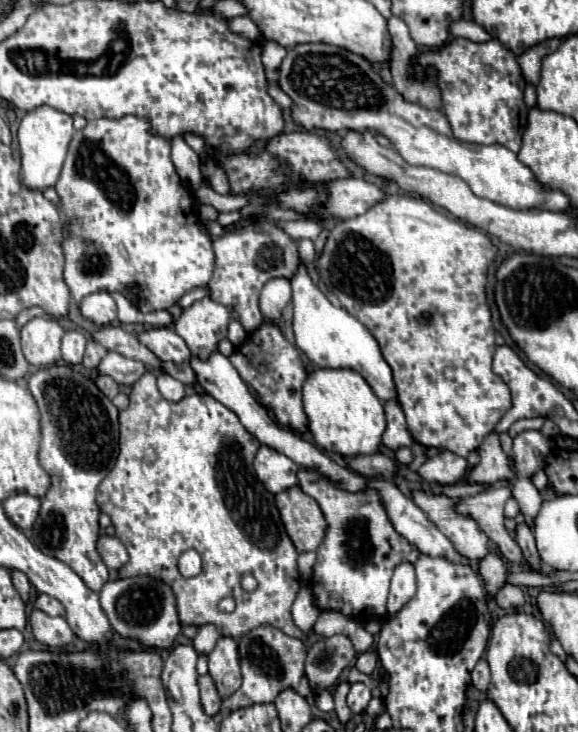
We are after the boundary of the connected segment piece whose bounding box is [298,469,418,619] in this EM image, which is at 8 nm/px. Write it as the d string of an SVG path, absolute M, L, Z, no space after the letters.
M298 469L298 471L300 471L298 485L306 495L316 499L328 521L326 539L316 549L318 561L314 565L314 577L312 577L314 581L312 591L316 597L316 605L322 611L334 609L334 611L342 611L348 617L358 617L358 619L364 619L364 613L386 617L388 613L386 599L388 599L392 571L402 561L414 563L418 551L400 533L394 531L380 503L378 493L374 491L348 493L314 471L308 469Z

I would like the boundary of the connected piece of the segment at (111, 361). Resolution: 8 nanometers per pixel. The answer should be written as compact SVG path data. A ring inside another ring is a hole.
M108 353L98 365L98 373L112 377L118 385L132 385L138 377L142 377L142 373L146 373L146 365L122 357L120 353Z

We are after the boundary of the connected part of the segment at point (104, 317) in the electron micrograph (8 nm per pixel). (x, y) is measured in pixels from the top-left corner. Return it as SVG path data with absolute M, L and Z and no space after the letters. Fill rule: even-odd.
M92 293L80 301L80 313L98 327L104 327L116 319L116 303L108 293Z

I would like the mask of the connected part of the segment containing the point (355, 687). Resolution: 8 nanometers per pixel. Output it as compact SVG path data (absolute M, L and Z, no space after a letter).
M352 683L352 689L348 693L348 707L352 713L364 713L366 705L370 701L370 687L364 683Z

